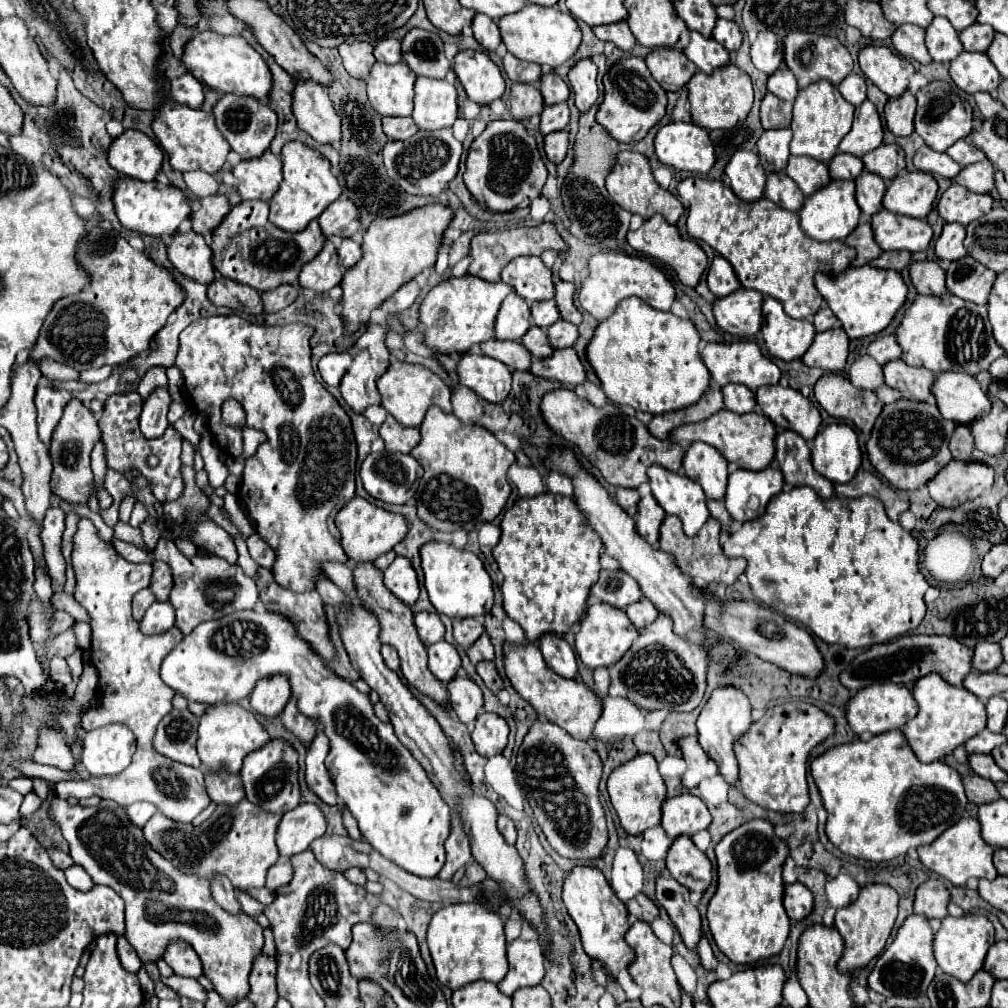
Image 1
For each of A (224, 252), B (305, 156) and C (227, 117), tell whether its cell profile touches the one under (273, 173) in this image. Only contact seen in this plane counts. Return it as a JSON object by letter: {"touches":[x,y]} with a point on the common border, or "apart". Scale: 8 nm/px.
{"A":{"touches":[255,199]},"B":{"touches":[281,180]},"C":{"touches":[257,156]}}

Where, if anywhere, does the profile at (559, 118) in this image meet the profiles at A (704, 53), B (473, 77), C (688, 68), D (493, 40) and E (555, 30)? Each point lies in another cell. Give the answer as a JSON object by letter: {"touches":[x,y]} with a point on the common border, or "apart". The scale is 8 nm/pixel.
{"A":"apart","B":"apart","C":"apart","D":"apart","E":"apart"}

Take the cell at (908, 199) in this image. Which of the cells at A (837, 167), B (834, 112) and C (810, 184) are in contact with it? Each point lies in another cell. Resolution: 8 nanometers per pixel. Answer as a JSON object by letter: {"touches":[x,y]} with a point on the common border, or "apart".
{"A":"apart","B":"apart","C":"apart"}

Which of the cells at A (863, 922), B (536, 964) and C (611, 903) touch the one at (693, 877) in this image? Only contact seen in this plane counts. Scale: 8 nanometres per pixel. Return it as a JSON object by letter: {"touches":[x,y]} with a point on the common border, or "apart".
{"A":"apart","B":"apart","C":"apart"}

